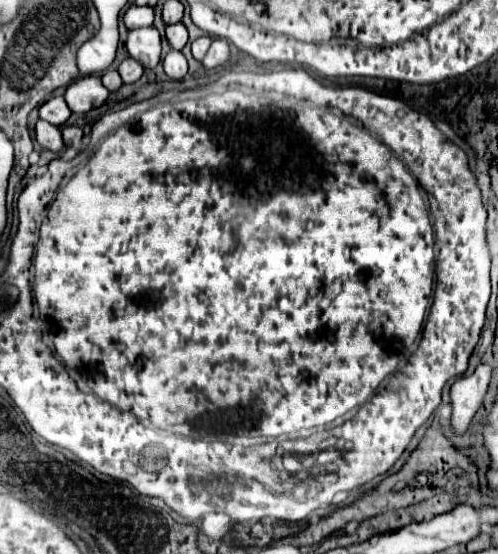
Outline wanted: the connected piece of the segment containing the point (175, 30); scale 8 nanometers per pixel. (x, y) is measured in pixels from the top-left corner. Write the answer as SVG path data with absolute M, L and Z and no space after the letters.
M181 22L167 26L167 34L165 36L167 36L167 40L169 40L173 50L183 50L183 46L187 44L187 28Z

